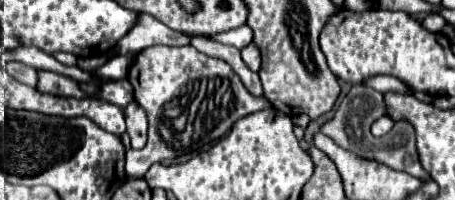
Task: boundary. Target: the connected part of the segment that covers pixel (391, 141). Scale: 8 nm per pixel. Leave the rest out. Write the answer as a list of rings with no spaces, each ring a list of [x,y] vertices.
[[[352,85],[352,89],[348,91],[348,95],[342,99],[334,119],[330,119],[328,123],[322,125],[322,133],[328,135],[336,145],[340,145],[346,151],[356,153],[358,157],[364,159],[372,159],[380,165],[386,165],[394,171],[406,171],[418,179],[430,179],[430,175],[420,167],[418,155],[416,155],[416,139],[414,139],[414,131],[410,125],[406,123],[396,123],[396,127],[386,133],[384,137],[372,137],[370,135],[370,125],[384,115],[384,99],[382,93],[366,87],[366,85]]]

